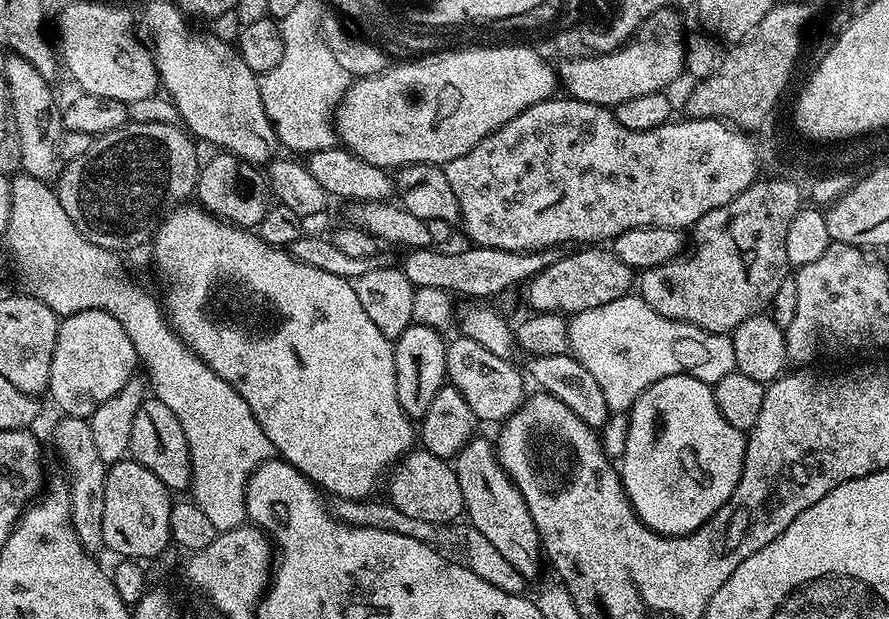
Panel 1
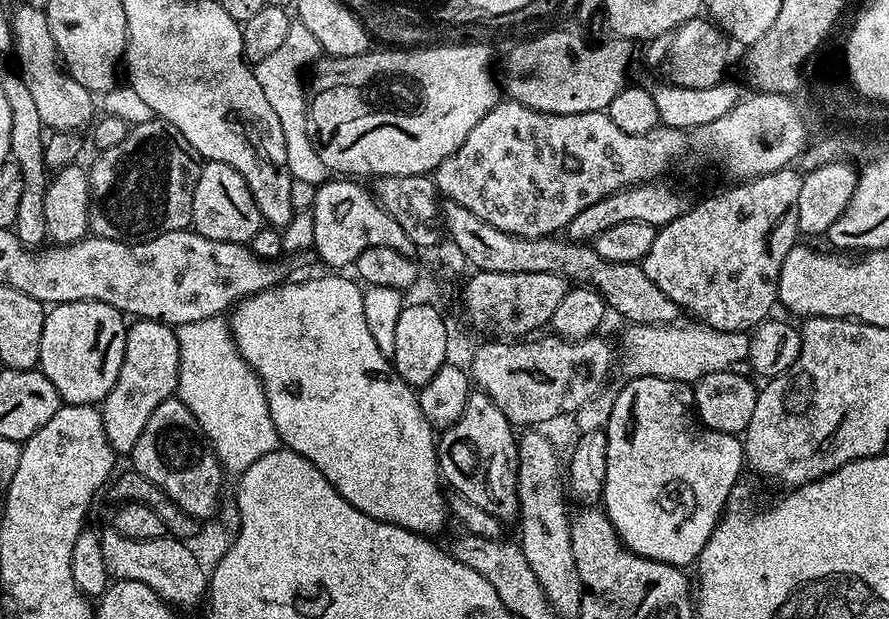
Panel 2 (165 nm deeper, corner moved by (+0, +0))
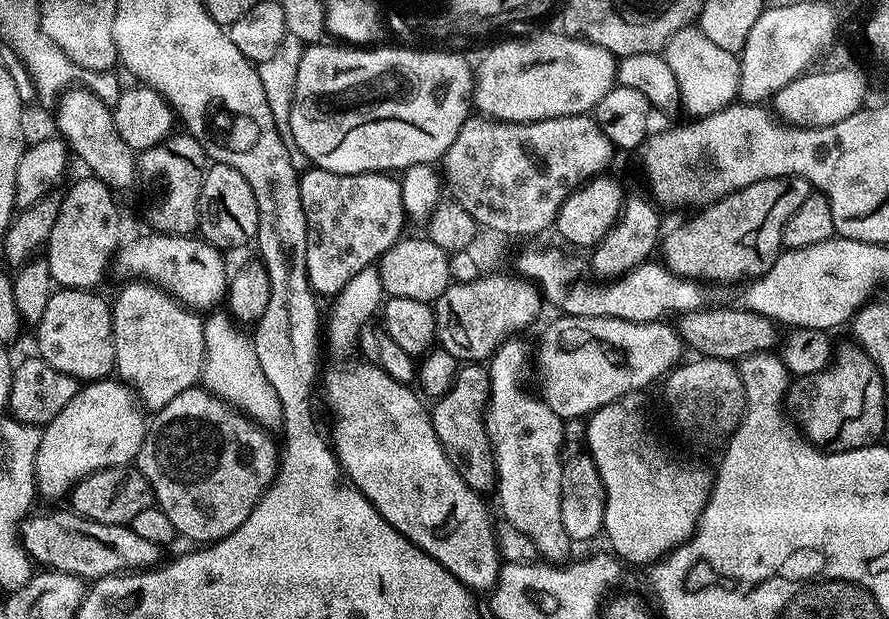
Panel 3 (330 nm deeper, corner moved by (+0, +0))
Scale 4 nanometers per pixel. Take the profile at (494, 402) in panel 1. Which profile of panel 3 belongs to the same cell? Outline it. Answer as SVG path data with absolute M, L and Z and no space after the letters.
M561 315L544 332L542 340L542 372L544 374L543 395L550 410L564 420L587 418L602 406L616 400L631 397L631 392L644 388L668 375L685 359L686 345L683 337L671 323L651 320L645 324L626 322L618 318L598 318L597 316Z

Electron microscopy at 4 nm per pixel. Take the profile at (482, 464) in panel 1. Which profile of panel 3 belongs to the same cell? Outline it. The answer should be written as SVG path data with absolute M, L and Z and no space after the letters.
M464 362L456 369L456 377L446 394L431 405L432 425L438 434L438 442L452 459L452 464L475 492L488 494L496 486L496 456L484 425L488 403L490 378L487 367L480 362Z

